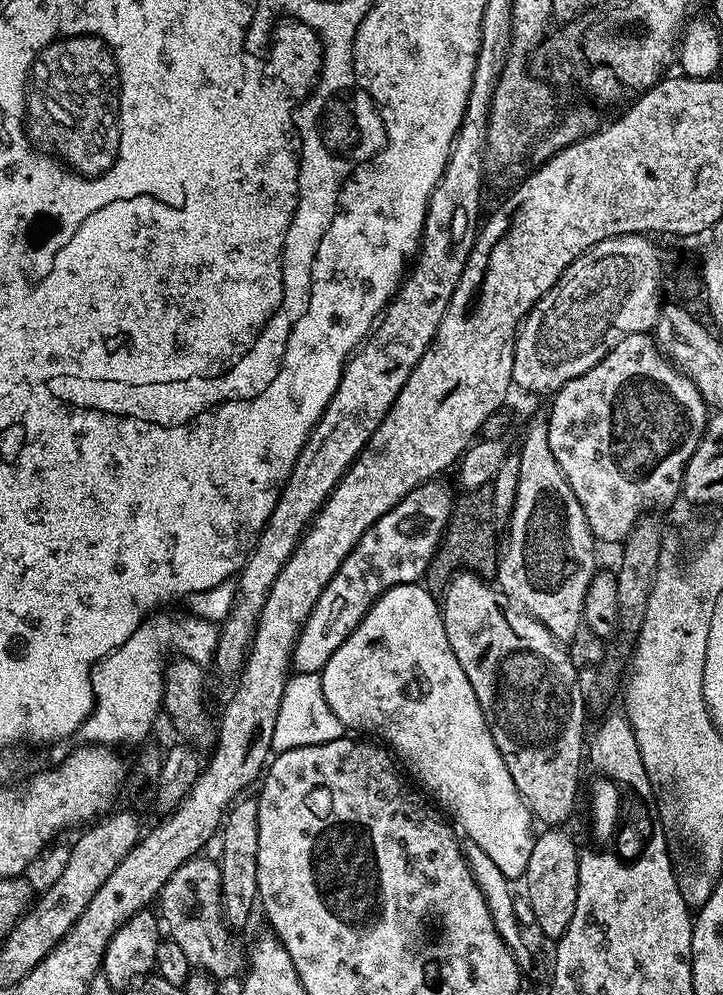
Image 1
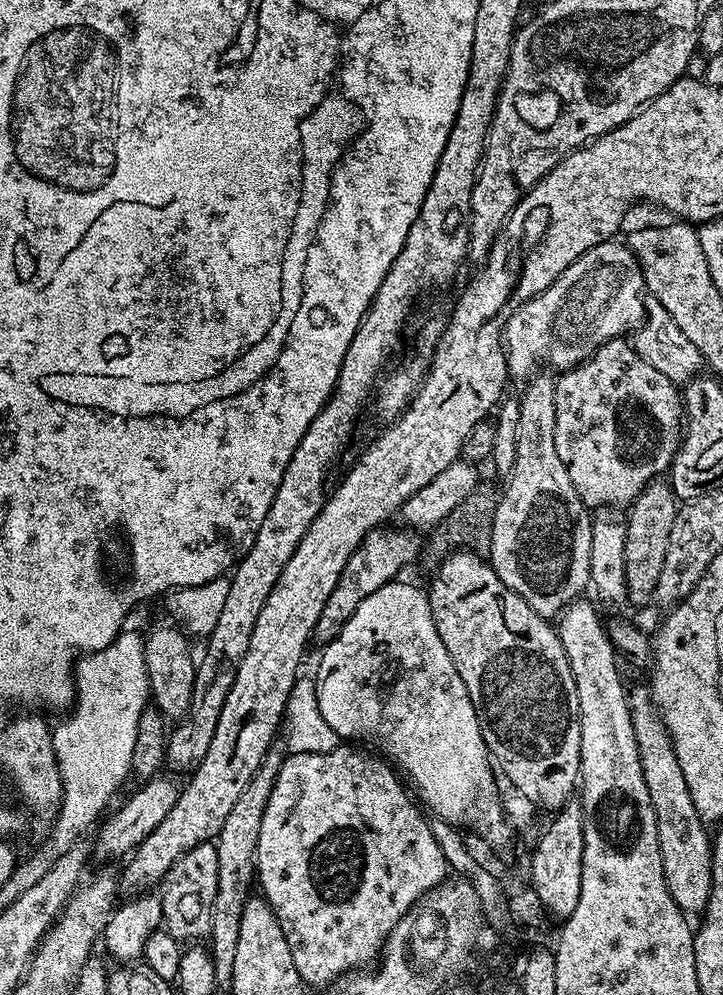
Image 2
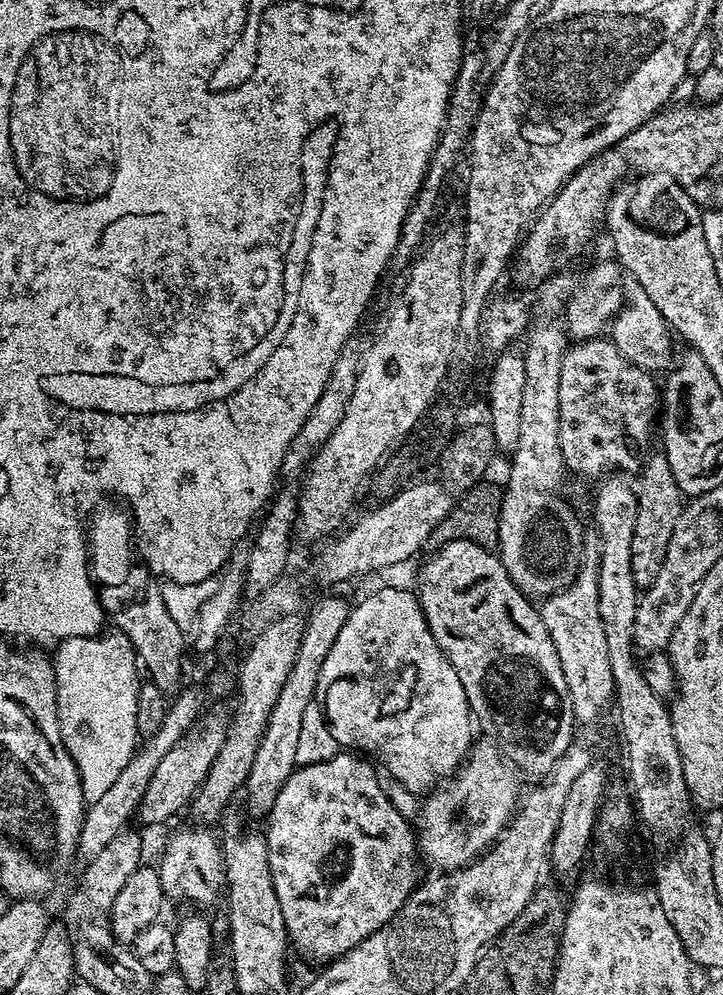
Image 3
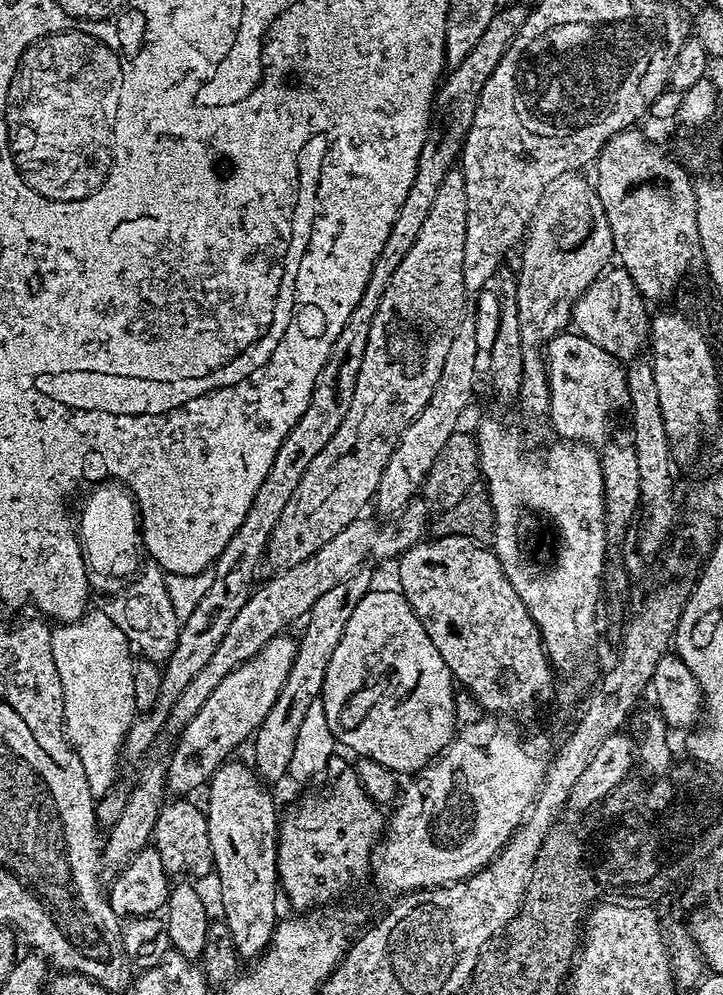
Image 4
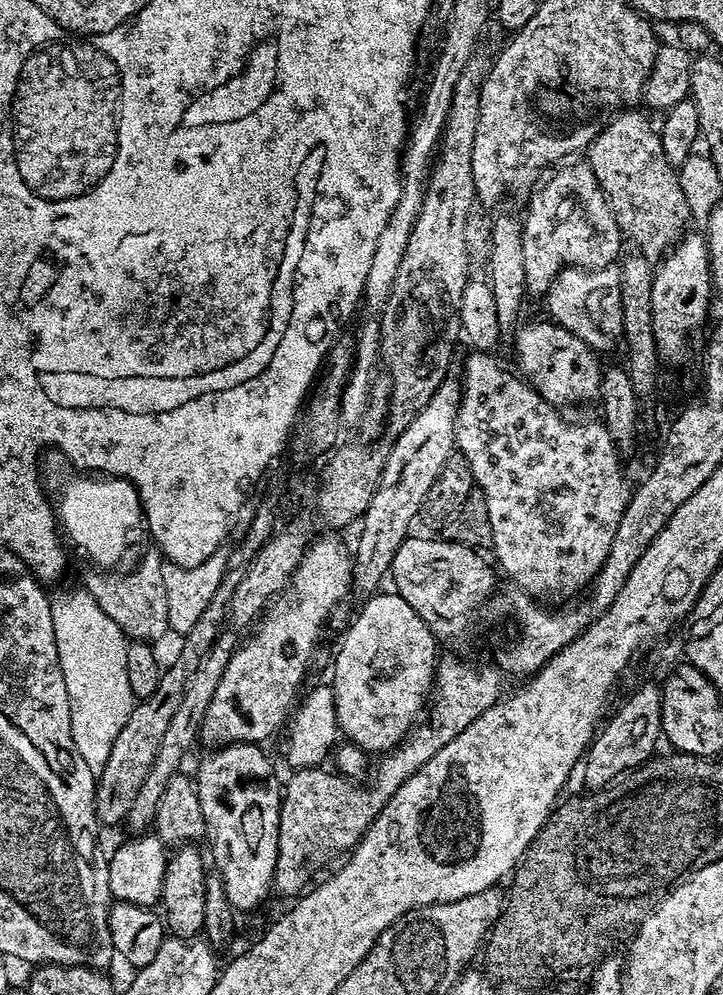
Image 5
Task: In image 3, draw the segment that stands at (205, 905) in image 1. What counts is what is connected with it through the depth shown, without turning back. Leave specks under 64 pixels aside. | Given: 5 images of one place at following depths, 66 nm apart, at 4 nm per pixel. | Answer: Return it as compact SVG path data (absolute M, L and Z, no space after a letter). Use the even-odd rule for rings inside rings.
M196 826L196 827L200 827L200 828L184 828L181 830L181 832L174 833L173 836L169 838L168 845L166 845L164 848L164 853L162 853L160 856L160 864L158 863L158 871L160 873L160 881L162 882L162 890L164 891L165 897L167 897L167 899L169 901L172 901L172 900L197 900L197 902L200 904L208 904L211 902L212 899L215 898L216 891L218 891L219 888L221 891L222 881L225 879L225 877L224 877L224 854L222 851L221 841L219 839L216 841L215 838L212 837L211 834L208 833L206 829L204 829L207 827L204 827L204 826Z

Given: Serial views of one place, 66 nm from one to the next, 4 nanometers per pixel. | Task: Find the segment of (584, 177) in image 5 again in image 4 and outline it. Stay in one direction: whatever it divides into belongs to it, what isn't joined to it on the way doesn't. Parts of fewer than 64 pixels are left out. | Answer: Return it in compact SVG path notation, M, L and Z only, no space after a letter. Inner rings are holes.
M569 174L562 179L557 180L551 188L545 192L542 202L538 206L538 210L532 215L532 222L528 226L528 231L522 241L522 249L524 253L520 256L520 276L515 277L516 282L516 305L518 306L518 326L522 334L522 362L524 369L522 370L521 390L518 399L518 407L528 416L548 416L548 407L550 406L550 382L548 381L548 365L546 356L542 349L547 345L549 340L559 336L561 332L569 327L572 318L572 305L576 303L579 296L587 290L598 277L613 263L616 247L614 246L614 238L610 234L610 222L606 222L606 210L602 210L602 202L598 198L595 187L591 183L588 184L583 180L583 175Z

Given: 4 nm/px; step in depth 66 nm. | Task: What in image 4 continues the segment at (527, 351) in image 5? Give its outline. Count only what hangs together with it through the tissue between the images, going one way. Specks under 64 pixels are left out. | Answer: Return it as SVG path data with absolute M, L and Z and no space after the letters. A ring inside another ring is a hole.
M565 330L548 341L546 363L550 382L548 416L553 430L560 435L557 437L589 446L595 445L595 440L603 441L609 435L608 419L616 404L628 400L625 365L575 330Z

